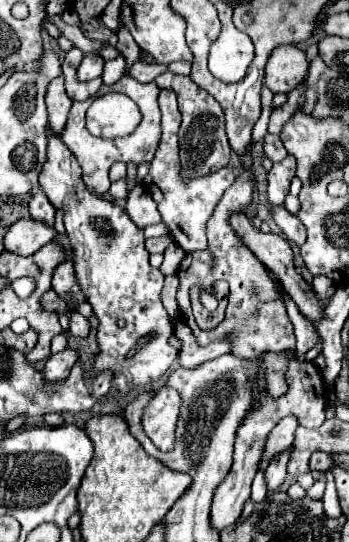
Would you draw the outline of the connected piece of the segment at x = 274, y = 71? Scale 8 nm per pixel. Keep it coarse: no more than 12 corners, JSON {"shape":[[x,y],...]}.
{"shape":[[277,47],[265,67],[273,93],[291,93],[307,77],[297,47]]}

